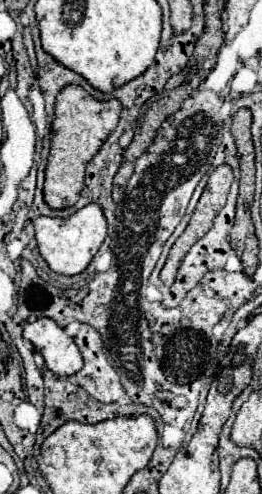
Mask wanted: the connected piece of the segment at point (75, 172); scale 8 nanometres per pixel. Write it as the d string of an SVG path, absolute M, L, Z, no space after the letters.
M65 86L57 94L55 102L55 120L51 134L51 154L45 170L45 202L53 210L69 208L79 200L79 192L83 188L85 166L87 162L101 150L103 142L115 130L121 116L121 102L107 100L99 102L89 96L81 86Z

